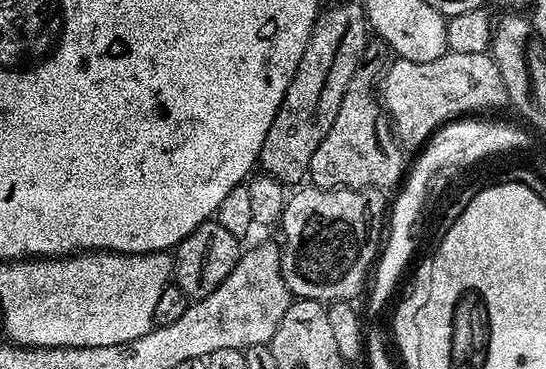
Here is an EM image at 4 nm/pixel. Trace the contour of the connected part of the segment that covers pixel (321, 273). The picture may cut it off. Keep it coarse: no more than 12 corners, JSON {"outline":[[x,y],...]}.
{"outline":[[301,187],[280,215],[282,278],[355,301],[386,228],[378,188]]}

